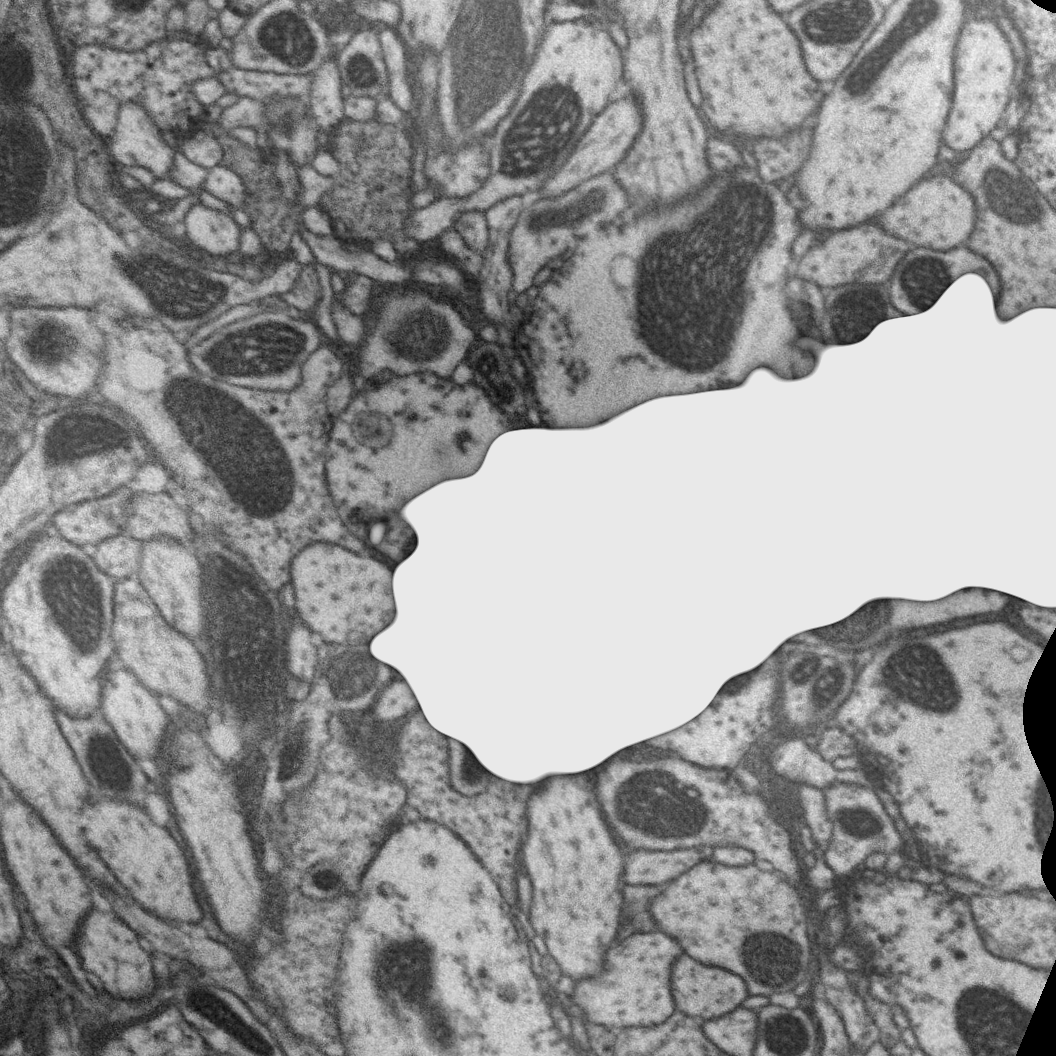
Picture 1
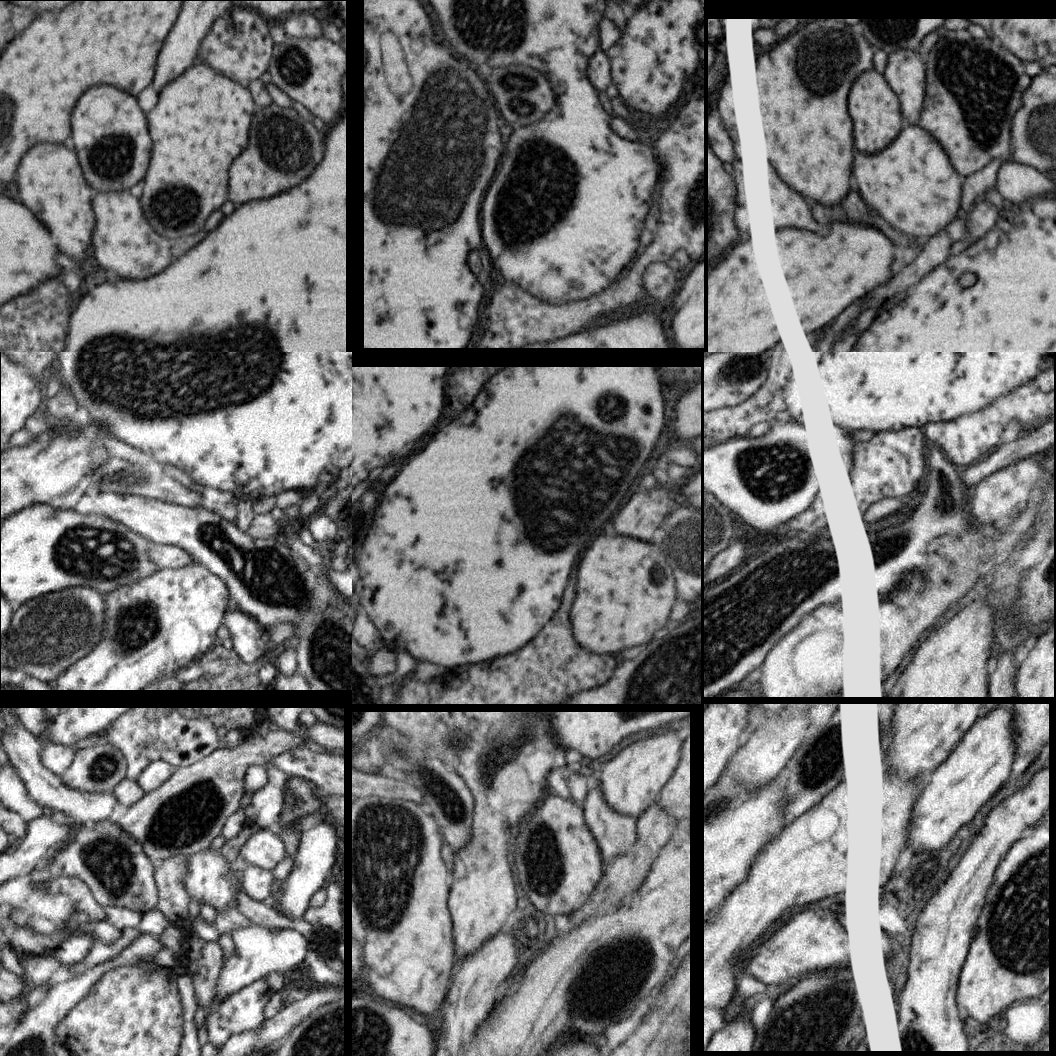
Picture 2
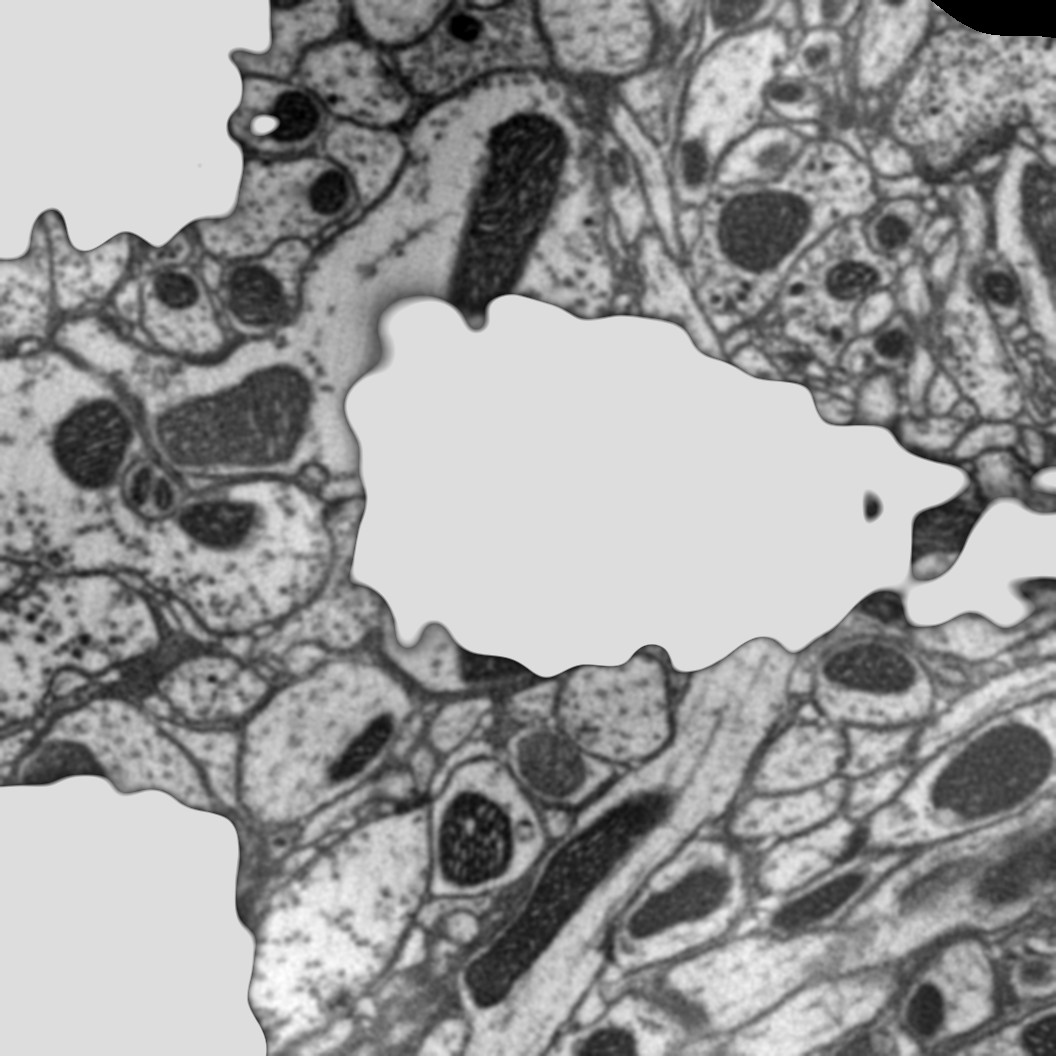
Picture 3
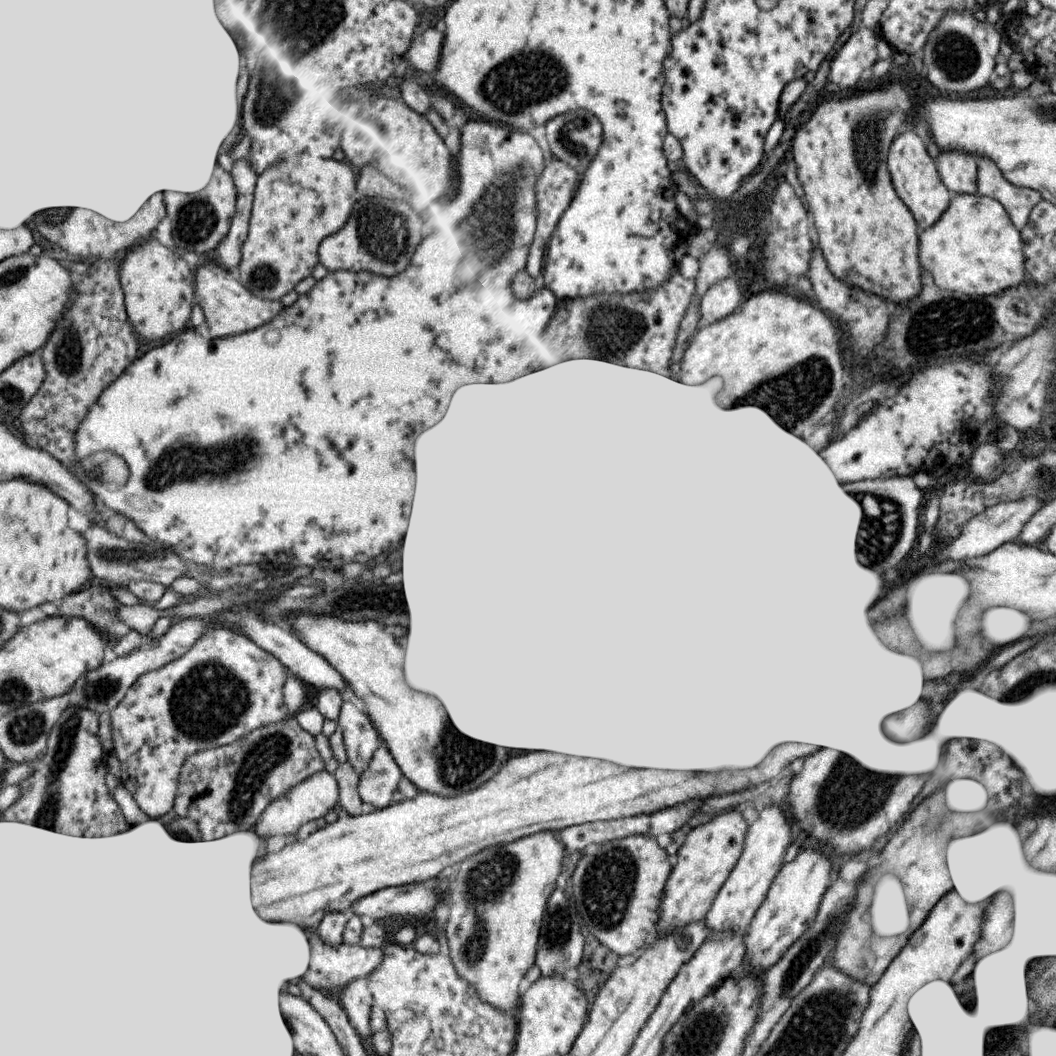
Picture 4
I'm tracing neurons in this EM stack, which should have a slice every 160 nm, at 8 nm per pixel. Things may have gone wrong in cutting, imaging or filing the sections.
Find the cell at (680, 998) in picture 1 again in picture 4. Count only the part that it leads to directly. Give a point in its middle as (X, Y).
(914, 175)

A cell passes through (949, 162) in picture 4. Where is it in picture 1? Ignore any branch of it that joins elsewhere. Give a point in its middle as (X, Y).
(734, 1033)

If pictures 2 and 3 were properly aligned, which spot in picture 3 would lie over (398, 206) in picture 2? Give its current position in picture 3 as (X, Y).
(291, 394)

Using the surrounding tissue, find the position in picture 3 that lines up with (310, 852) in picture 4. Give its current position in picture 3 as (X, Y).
(888, 355)

